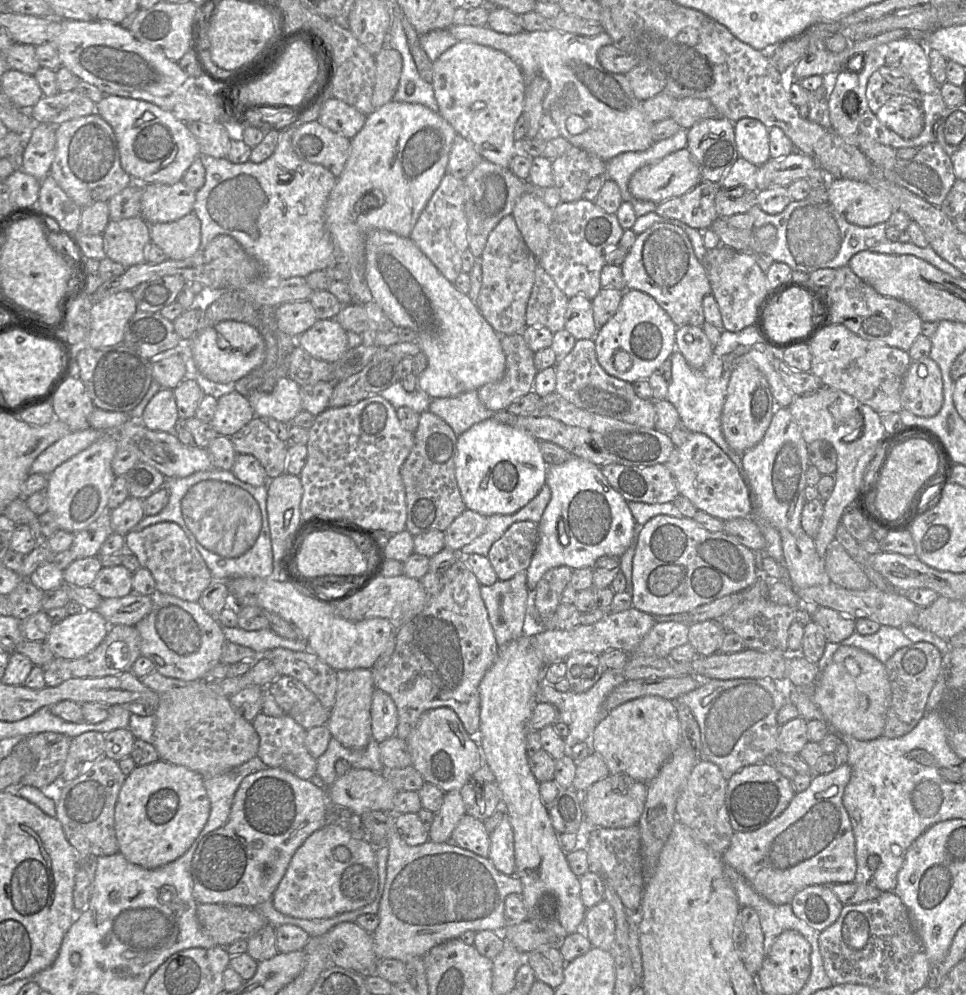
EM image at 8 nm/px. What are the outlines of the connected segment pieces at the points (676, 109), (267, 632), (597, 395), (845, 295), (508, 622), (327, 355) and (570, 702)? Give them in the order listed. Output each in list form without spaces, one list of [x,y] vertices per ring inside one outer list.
[[[690,97],[675,100],[670,118],[682,129],[690,129],[696,122],[716,116],[718,111],[709,100]]]
[[[222,626],[226,640],[253,649],[258,655],[273,648],[286,648],[293,651],[309,650],[305,641],[291,640],[274,633],[270,628],[246,631],[239,627]]]
[[[593,339],[576,340],[572,350],[555,364],[555,392],[575,406],[589,412],[614,418],[645,428],[655,428],[656,410],[652,399],[642,399],[635,393],[632,383],[606,373],[596,358]]]
[[[848,266],[837,268],[829,286],[816,291],[823,300],[827,326],[841,324],[865,340],[881,342],[904,351],[908,351],[921,335],[923,321],[912,307],[901,300],[880,295]]]
[[[521,571],[509,580],[480,585],[481,597],[499,648],[526,634],[525,613],[530,601],[526,572]]]
[[[318,319],[296,338],[296,344],[310,356],[333,363],[349,349],[347,331],[336,319]]]
[[[606,669],[600,679],[589,690],[582,693],[559,692],[554,686],[543,681],[537,690],[537,702],[549,703],[558,710],[558,721],[568,726],[571,742],[590,742],[596,726],[610,713],[604,709],[606,697],[624,680],[621,672]]]

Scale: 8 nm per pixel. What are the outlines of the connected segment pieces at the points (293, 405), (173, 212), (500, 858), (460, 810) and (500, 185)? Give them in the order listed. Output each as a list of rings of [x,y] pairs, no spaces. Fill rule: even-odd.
[[[288,377],[279,379],[270,393],[253,392],[248,397],[248,401],[254,410],[255,416],[261,419],[273,418],[285,424],[303,411],[300,386]]]
[[[182,180],[175,184],[141,184],[141,213],[149,224],[177,220],[193,212],[195,193]]]
[[[504,816],[490,833],[489,860],[505,875],[516,875],[514,855],[514,834],[509,818]]]
[[[446,792],[441,808],[433,814],[433,822],[428,829],[429,839],[435,843],[449,842],[459,820],[466,814],[460,792]]]
[[[488,160],[480,163],[464,178],[466,188],[465,214],[468,223],[469,249],[475,259],[480,259],[491,231],[502,218],[512,214],[517,200],[530,193],[540,197],[545,204],[554,209],[561,203],[559,190],[554,186],[538,187],[528,180],[516,177],[509,168],[493,164]]]

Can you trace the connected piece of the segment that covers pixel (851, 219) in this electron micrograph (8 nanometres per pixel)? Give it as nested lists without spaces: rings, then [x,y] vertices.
[[[829,178],[825,188],[828,202],[851,224],[871,227],[887,222],[894,212],[888,196],[868,183]]]

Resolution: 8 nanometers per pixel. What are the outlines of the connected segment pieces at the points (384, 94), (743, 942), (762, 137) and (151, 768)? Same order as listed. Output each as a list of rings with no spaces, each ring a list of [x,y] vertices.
[[[385,46],[374,56],[374,63],[376,73],[372,105],[374,110],[377,110],[393,100],[398,88],[403,62],[401,54],[397,50]]]
[[[741,907],[734,926],[733,941],[745,968],[756,977],[765,953],[764,934],[759,916],[753,908]]]
[[[744,117],[734,122],[735,143],[739,157],[755,166],[770,159],[769,129],[758,119]]]
[[[157,760],[148,765],[136,766],[126,776],[120,789],[114,811],[114,824],[119,853],[130,863],[146,869],[155,869],[182,856],[203,829],[210,812],[210,802],[204,777],[180,765]]]

